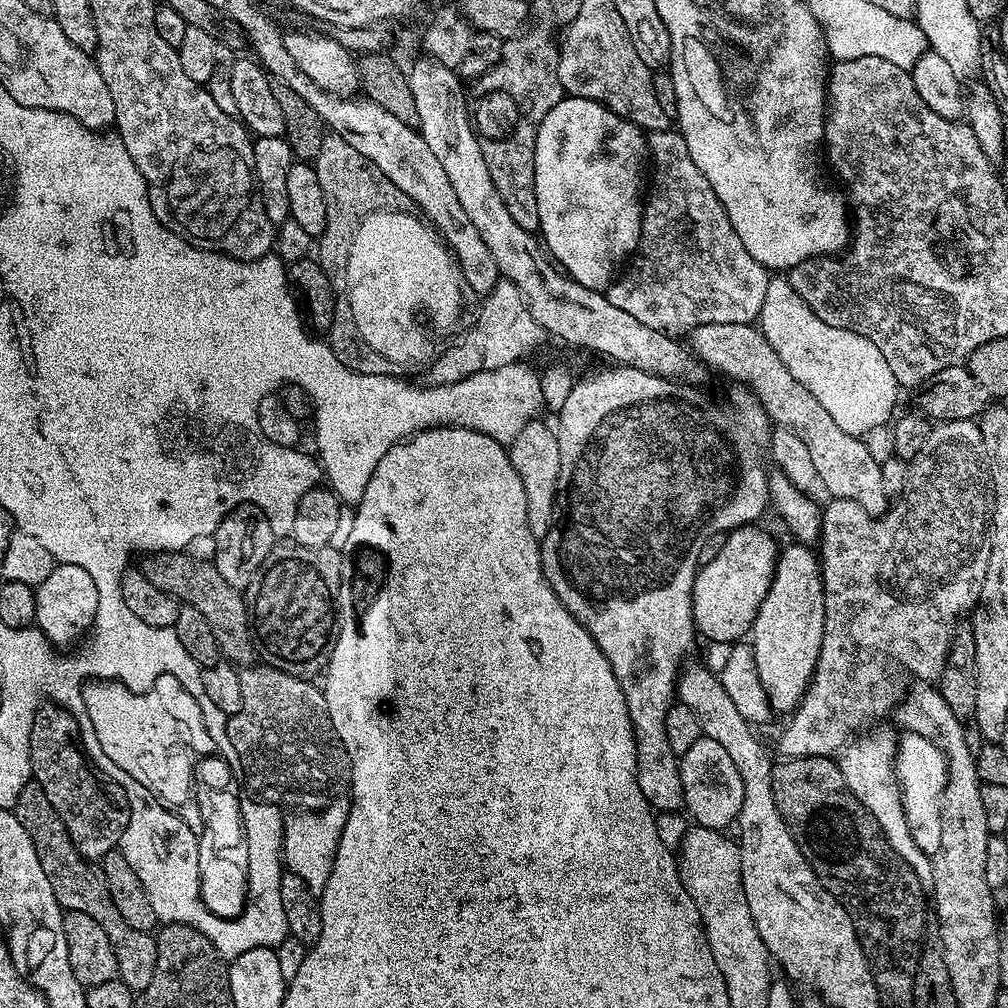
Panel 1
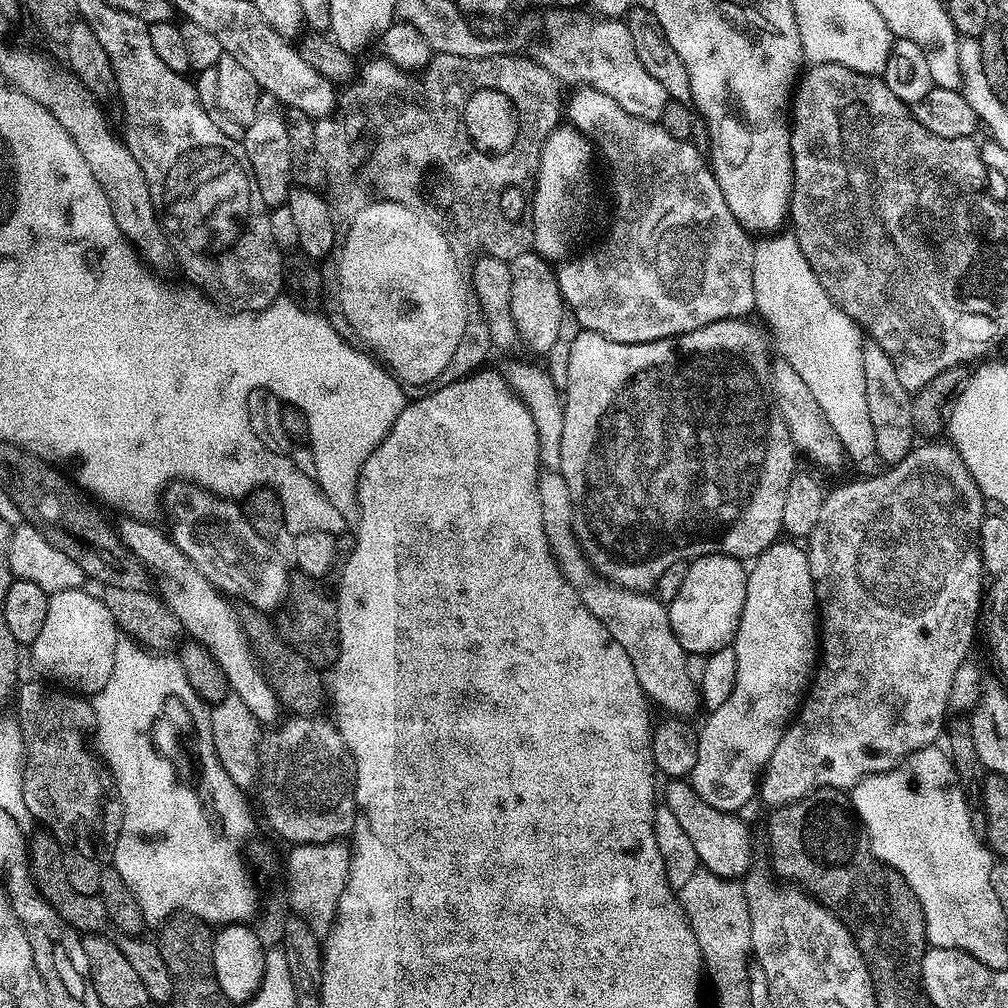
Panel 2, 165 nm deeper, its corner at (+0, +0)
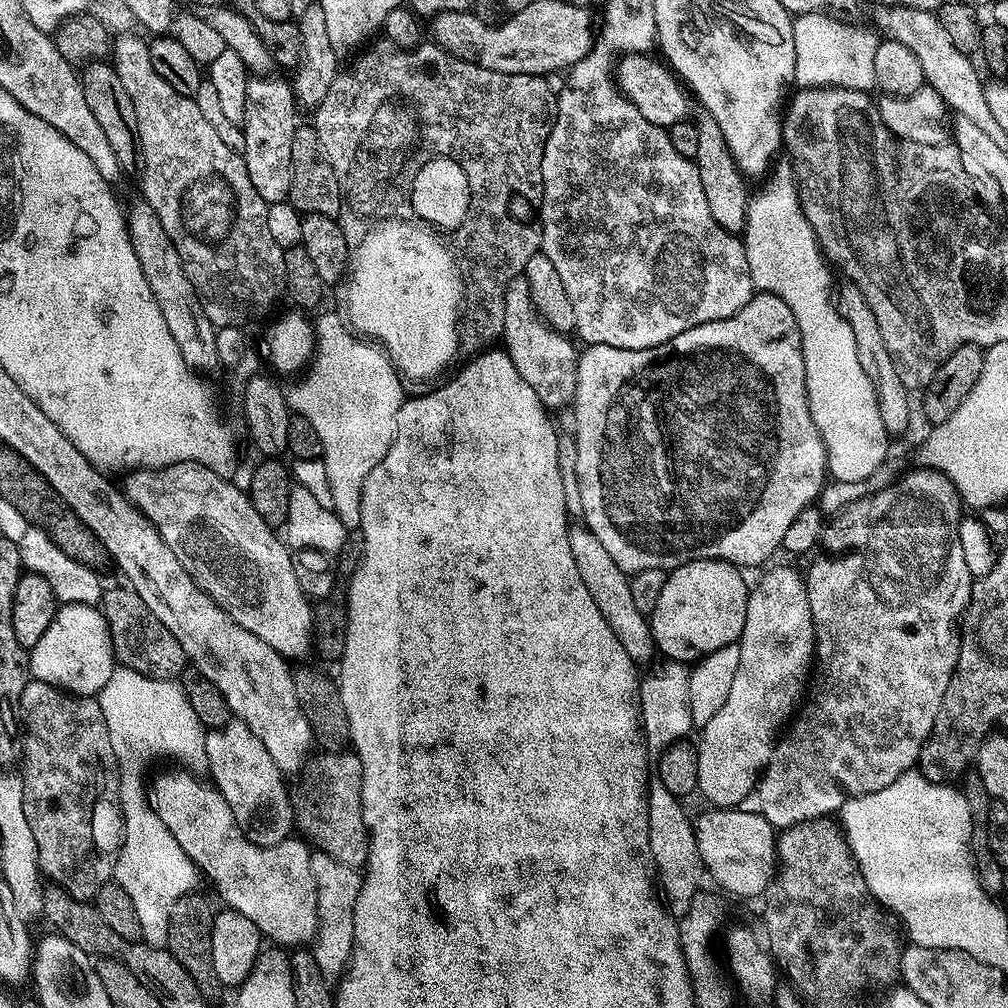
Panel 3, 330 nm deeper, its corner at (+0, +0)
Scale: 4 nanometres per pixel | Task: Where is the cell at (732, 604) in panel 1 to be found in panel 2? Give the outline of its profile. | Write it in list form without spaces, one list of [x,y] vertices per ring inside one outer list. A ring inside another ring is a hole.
[[[721,552],[695,557],[688,566],[666,607],[670,626],[685,652],[697,652],[700,658],[704,658],[720,648],[729,647],[736,639],[746,602],[748,568],[736,557],[724,556]]]

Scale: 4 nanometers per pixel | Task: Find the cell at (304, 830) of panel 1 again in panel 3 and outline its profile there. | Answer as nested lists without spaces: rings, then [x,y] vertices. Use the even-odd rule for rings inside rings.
[[[319,850],[312,853],[312,869],[318,890],[318,930],[310,954],[318,962],[318,970],[322,970],[324,981],[330,986],[336,986],[343,980],[352,960],[354,906],[358,902],[362,876],[357,869],[346,866],[338,862],[338,858],[330,858],[330,854]]]

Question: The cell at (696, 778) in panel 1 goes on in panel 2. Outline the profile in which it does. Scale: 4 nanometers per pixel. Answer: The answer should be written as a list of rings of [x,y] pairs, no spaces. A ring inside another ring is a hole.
[[[783,542],[772,544],[761,556],[755,557],[751,561],[748,568],[748,581],[746,582],[746,602],[742,610],[742,618],[738,622],[738,630],[736,631],[736,639],[734,641],[736,649],[734,690],[730,694],[730,698],[726,698],[726,702],[722,702],[722,706],[713,708],[707,713],[708,717],[705,718],[704,725],[699,725],[698,728],[698,762],[694,762],[690,783],[692,789],[696,791],[698,798],[702,798],[704,804],[714,806],[723,812],[739,813],[741,811],[740,808],[746,807],[751,802],[752,796],[754,800],[758,792],[758,781],[761,779],[765,766],[768,765],[768,759],[774,754],[774,746],[778,746],[784,729],[788,727],[794,713],[799,709],[806,693],[809,691],[810,681],[818,663],[818,609],[816,606],[816,587],[812,582],[812,575],[810,574],[808,553],[801,545],[800,548],[796,545],[799,543],[788,543],[792,544],[783,544]]]

